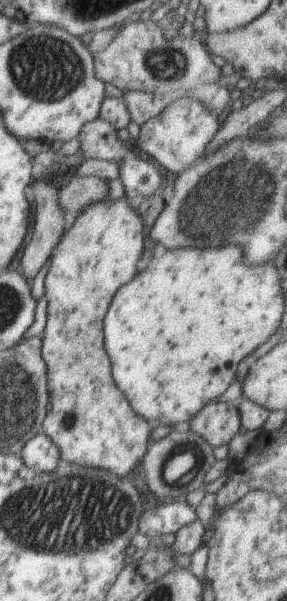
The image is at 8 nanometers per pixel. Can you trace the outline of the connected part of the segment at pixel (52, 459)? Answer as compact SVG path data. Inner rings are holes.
M36 434L26 441L20 456L25 466L36 471L51 472L59 464L59 450L45 434Z

